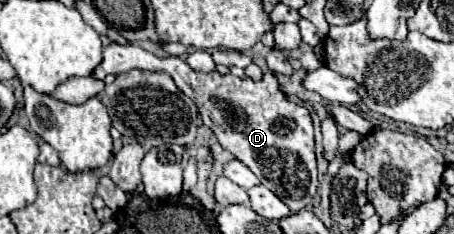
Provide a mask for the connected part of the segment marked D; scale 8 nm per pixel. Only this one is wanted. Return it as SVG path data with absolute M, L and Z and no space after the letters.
M110 44L104 48L104 60L102 64L96 68L94 76L96 78L104 78L108 74L122 74L128 70L144 70L144 72L166 72L172 76L172 80L176 82L176 86L194 100L194 104L198 106L204 124L218 136L222 148L226 148L228 152L232 152L240 162L244 162L258 178L260 182L272 190L292 212L304 210L318 188L318 178L316 178L316 154L314 154L314 128L312 128L312 118L308 108L290 102L284 92L280 90L280 84L276 80L274 74L264 74L264 78L260 82L254 82L250 78L236 78L232 74L218 74L218 72L194 72L182 58L178 56L156 56L152 52L146 52L140 46L128 44L128 46L120 46L120 44Z

